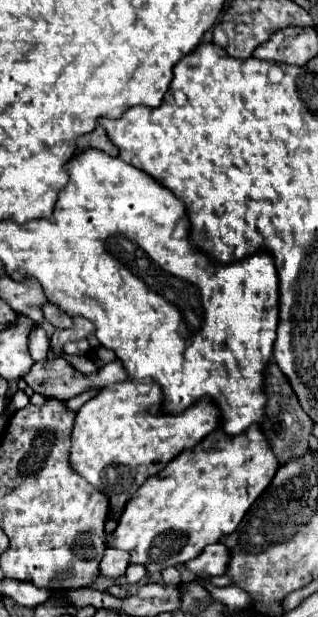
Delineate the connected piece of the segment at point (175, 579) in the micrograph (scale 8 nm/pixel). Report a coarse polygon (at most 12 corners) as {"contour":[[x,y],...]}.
{"contour":[[167,567],[162,573],[163,583],[178,586],[181,575],[176,567]]}

